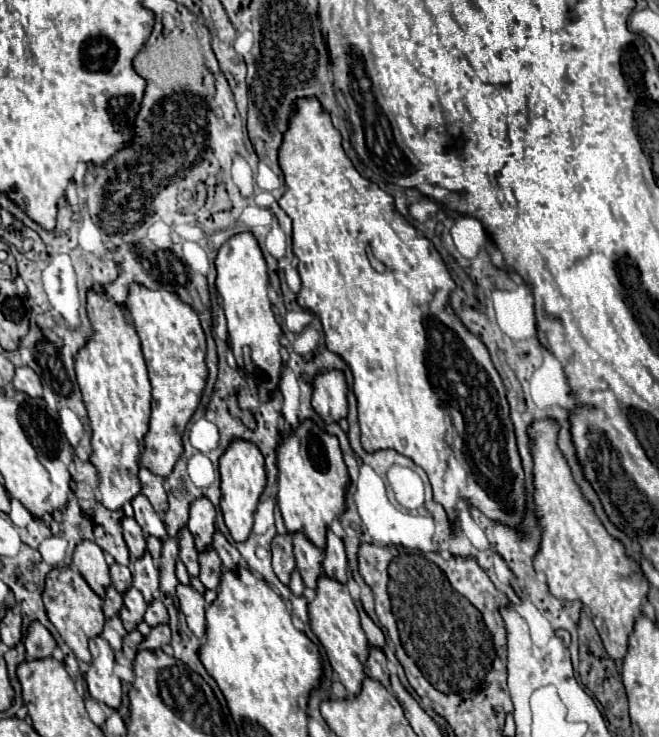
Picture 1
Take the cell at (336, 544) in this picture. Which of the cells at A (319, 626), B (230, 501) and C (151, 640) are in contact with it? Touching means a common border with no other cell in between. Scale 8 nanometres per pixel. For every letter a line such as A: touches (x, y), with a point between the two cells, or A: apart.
A: touches (334, 578)
B: apart
C: apart

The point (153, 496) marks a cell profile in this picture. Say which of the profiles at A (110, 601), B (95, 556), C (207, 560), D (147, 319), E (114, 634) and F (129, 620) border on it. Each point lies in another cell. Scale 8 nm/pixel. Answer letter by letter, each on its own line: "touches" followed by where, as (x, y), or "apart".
A: apart
B: apart
C: apart
D: touches (151, 471)
E: apart
F: apart

